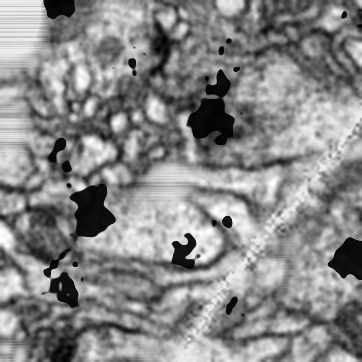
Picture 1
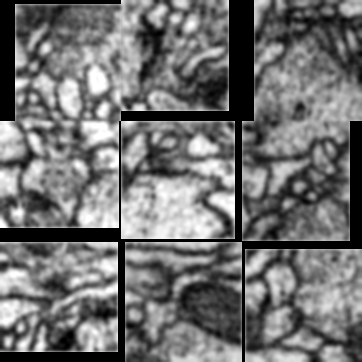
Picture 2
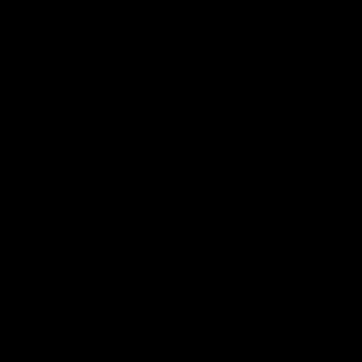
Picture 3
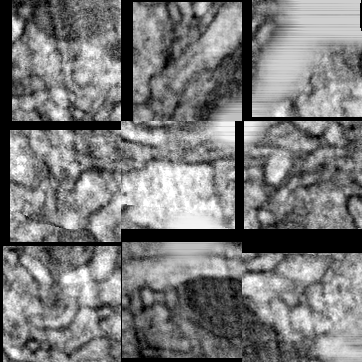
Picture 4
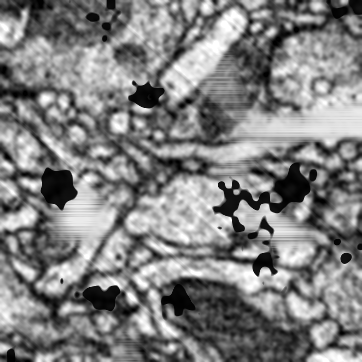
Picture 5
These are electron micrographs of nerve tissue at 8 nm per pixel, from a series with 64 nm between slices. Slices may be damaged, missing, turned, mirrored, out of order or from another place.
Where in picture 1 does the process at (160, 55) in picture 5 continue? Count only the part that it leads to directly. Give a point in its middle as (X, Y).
(121, 34)

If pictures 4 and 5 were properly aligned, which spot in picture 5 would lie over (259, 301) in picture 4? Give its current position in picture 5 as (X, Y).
(246, 289)

